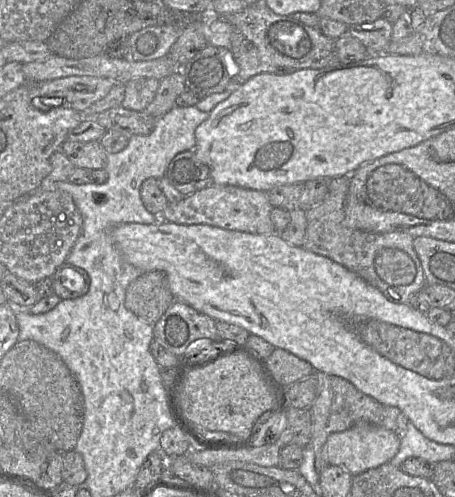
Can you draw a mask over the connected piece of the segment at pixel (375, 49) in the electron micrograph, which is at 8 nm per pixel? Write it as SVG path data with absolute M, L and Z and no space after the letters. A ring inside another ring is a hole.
M381 17L371 23L349 25L347 32L359 40L369 56L377 55L391 40L393 26Z

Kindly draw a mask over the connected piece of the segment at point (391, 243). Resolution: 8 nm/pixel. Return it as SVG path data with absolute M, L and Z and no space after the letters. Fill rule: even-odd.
M338 176L329 181L329 191L326 197L318 205L306 210L307 229L303 247L331 259L357 274L381 291L388 300L394 303L408 304L410 297L414 293L424 290L427 285L422 264L414 250L414 237L401 231L375 233L346 227L344 225L344 206L349 190L349 176Z

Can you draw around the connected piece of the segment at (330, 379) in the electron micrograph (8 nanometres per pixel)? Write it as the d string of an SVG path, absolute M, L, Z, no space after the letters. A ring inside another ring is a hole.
M316 372L316 377L319 381L319 394L309 408L312 424L310 445L315 453L315 470L319 474L330 465L322 456L322 448L332 433L347 430L358 423L369 423L391 430L401 438L405 434L409 420L399 408L378 402L342 377L324 372Z

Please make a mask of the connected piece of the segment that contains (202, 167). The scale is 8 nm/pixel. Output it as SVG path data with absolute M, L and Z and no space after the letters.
M194 149L178 153L168 165L163 178L184 196L211 184L210 168L197 157Z

